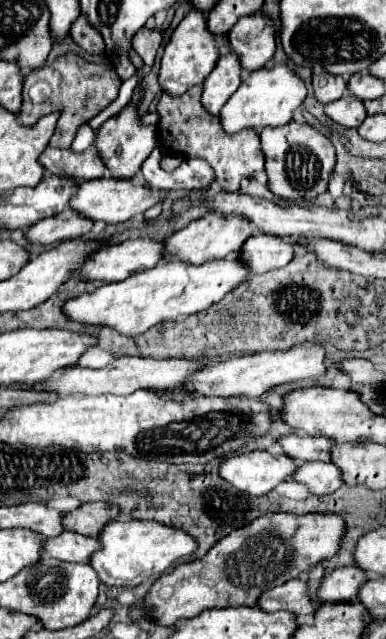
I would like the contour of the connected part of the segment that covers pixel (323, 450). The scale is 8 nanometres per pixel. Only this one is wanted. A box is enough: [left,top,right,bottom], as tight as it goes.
[278,434,336,462]

